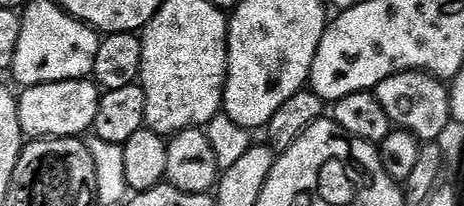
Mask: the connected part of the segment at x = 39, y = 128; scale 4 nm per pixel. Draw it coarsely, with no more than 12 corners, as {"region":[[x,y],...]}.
{"region":[[92,80],[20,90],[26,138],[88,134],[101,93]]}

